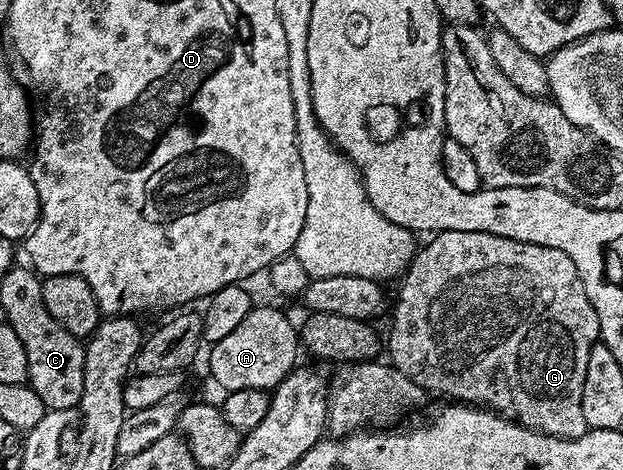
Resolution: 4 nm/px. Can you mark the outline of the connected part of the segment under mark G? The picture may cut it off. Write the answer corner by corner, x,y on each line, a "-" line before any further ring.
445,231
434,234
427,246
420,248
415,258
402,274
403,286
399,289
399,302
395,305
395,318
391,321
391,334
385,337
385,353
390,364
395,366
401,375
405,375
413,383
417,383
428,394
440,393
455,403
466,403
476,407
486,407
496,413
502,413
518,425
544,433
550,437
561,439
577,439
587,433
585,411
581,411
581,391
585,387
585,367
589,363
589,351
600,340
597,311
593,311
593,303
589,303
589,295
585,295
585,287
581,283
581,275
565,255
565,251
557,251
553,247
541,247
533,243
521,243
517,239
505,239
501,235
489,235
481,231

